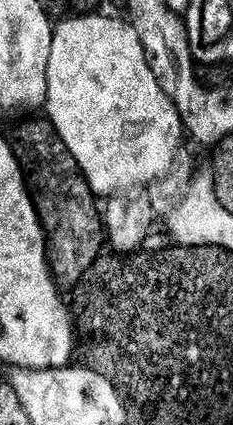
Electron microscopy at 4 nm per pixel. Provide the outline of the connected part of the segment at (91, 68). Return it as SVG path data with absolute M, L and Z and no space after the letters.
M80 16L84 17L72 17L61 25L57 24L52 34L46 117L89 181L92 178L92 157L108 157L108 143L120 143L120 135L158 135L158 123L181 120L176 105L166 95L159 76L152 70L140 29L112 17Z

